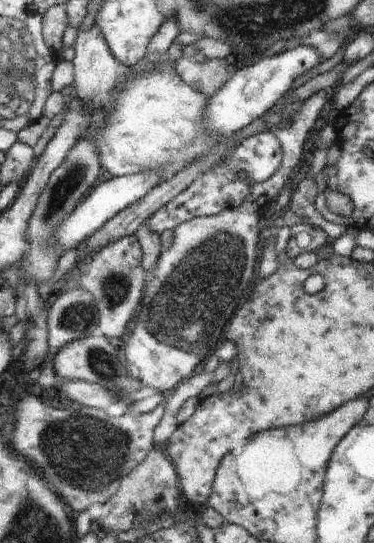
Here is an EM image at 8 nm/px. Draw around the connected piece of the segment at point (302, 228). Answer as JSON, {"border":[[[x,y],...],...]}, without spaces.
{"border":[[[300,223],[290,230],[291,238],[284,251],[293,260],[302,252],[318,252],[328,240],[328,233],[320,227]]]}

